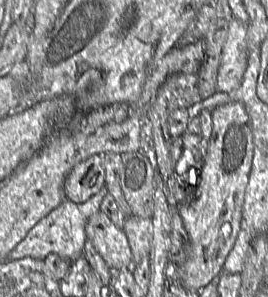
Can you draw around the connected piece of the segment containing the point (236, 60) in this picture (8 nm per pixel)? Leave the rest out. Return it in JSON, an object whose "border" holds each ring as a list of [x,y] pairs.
{"border":[[[233,18],[222,49],[216,81],[217,92],[229,93],[240,87],[248,66],[246,34],[246,23]]]}

